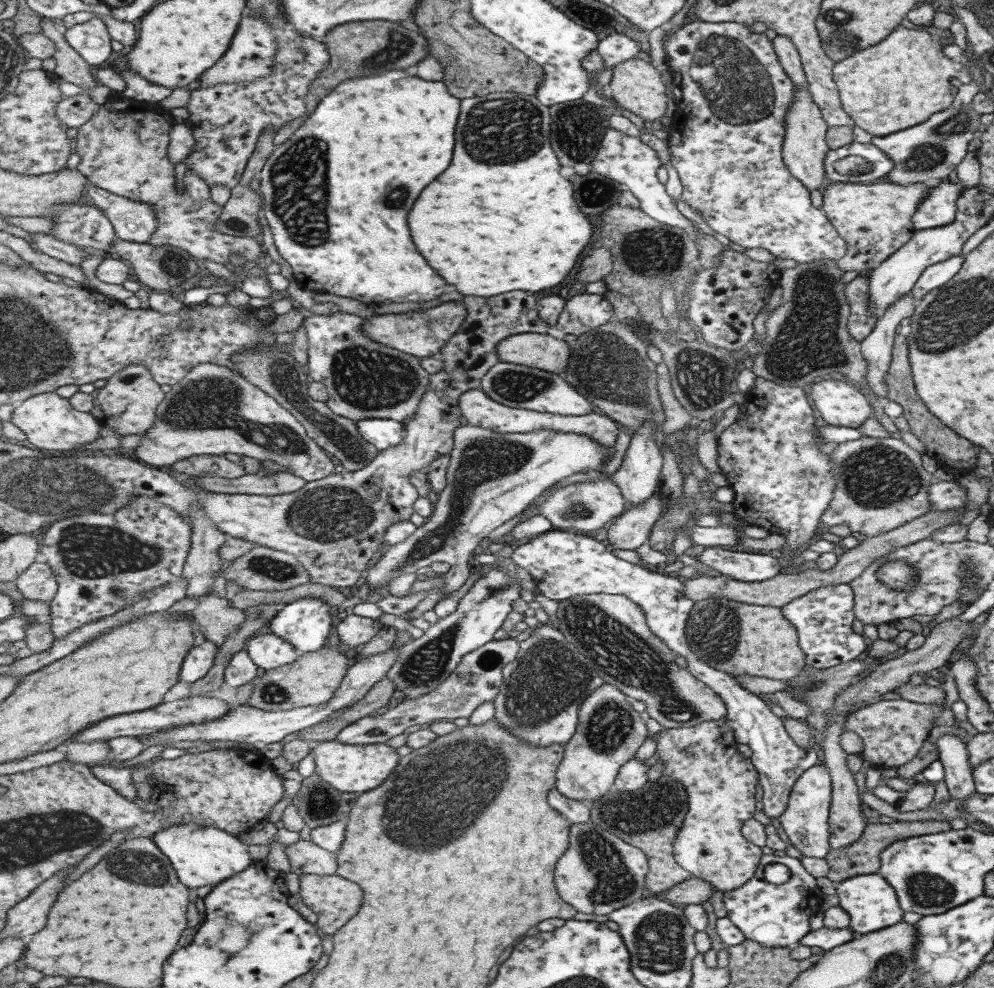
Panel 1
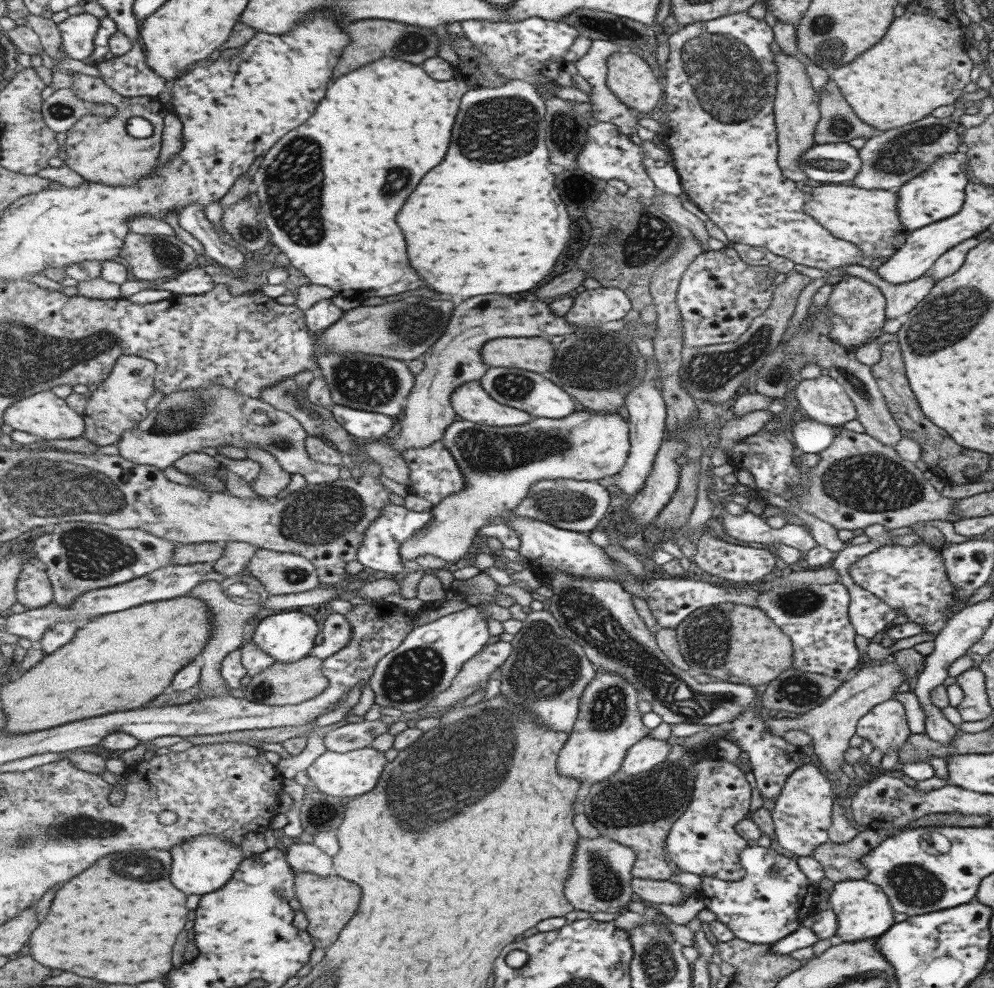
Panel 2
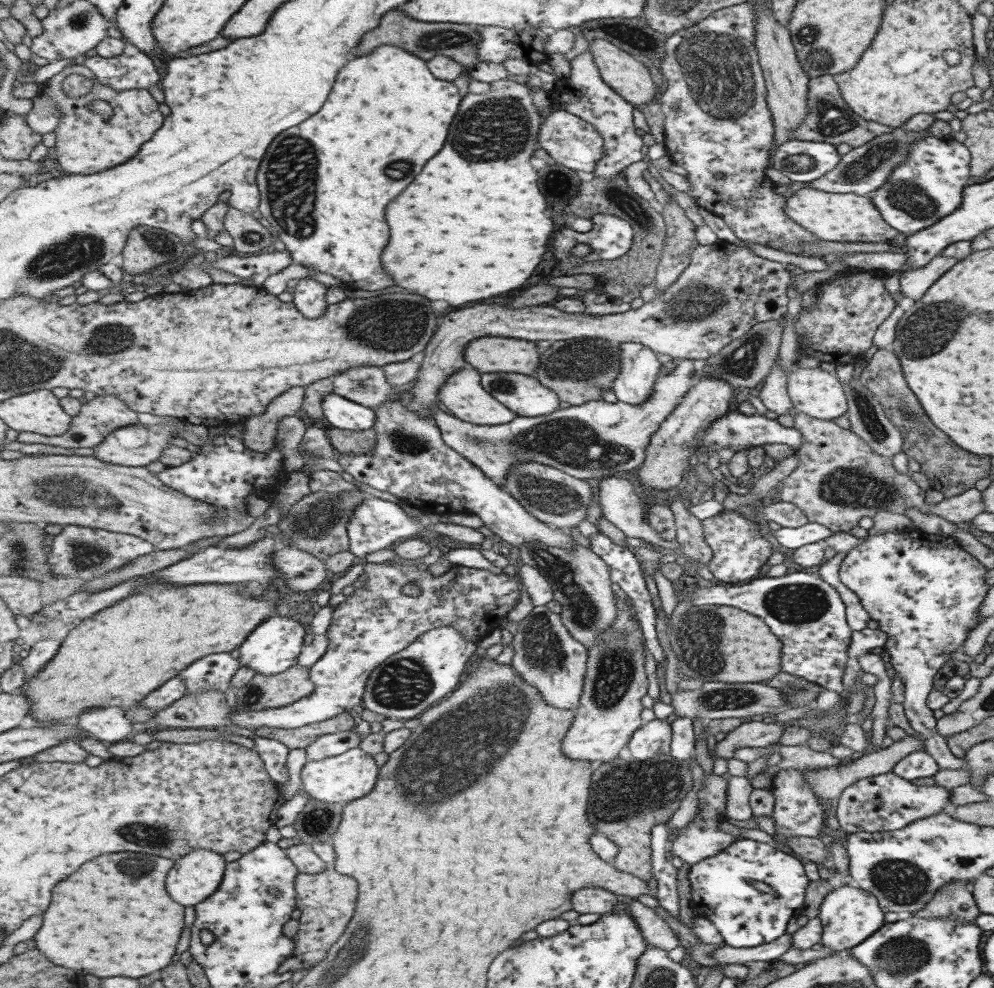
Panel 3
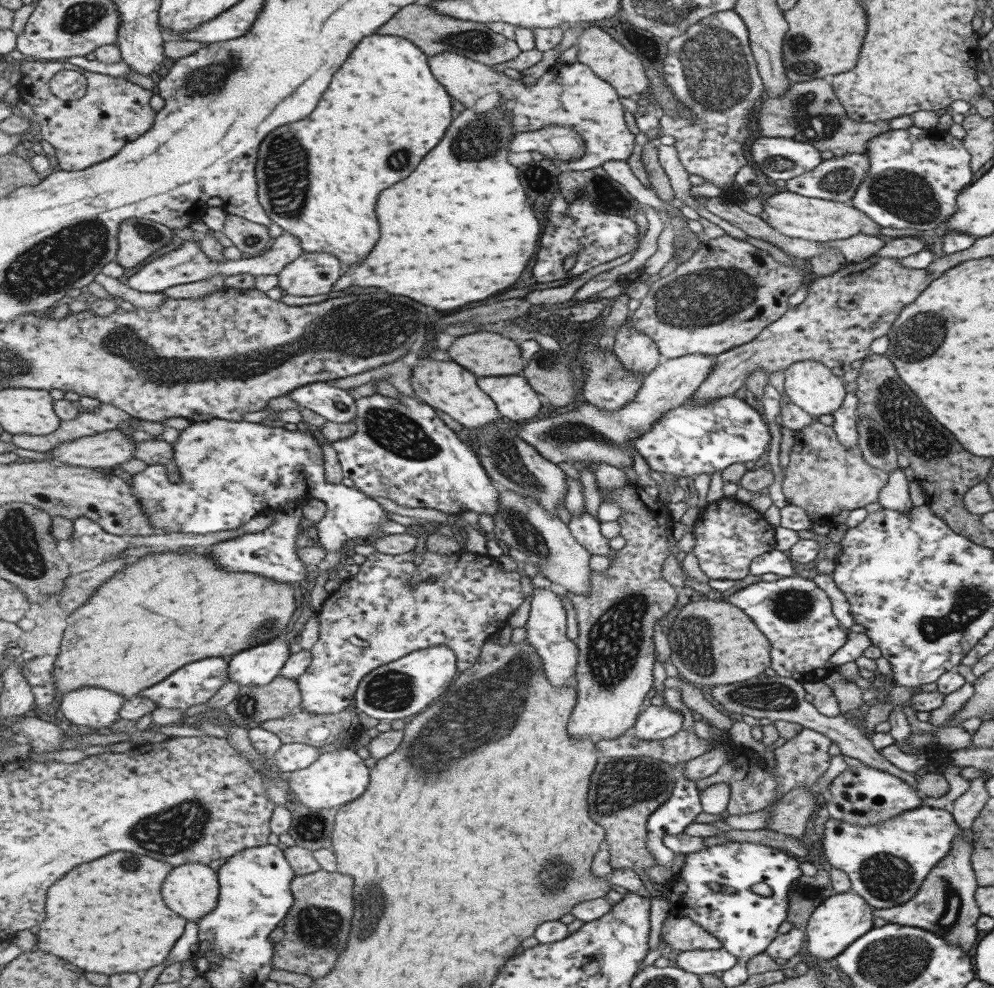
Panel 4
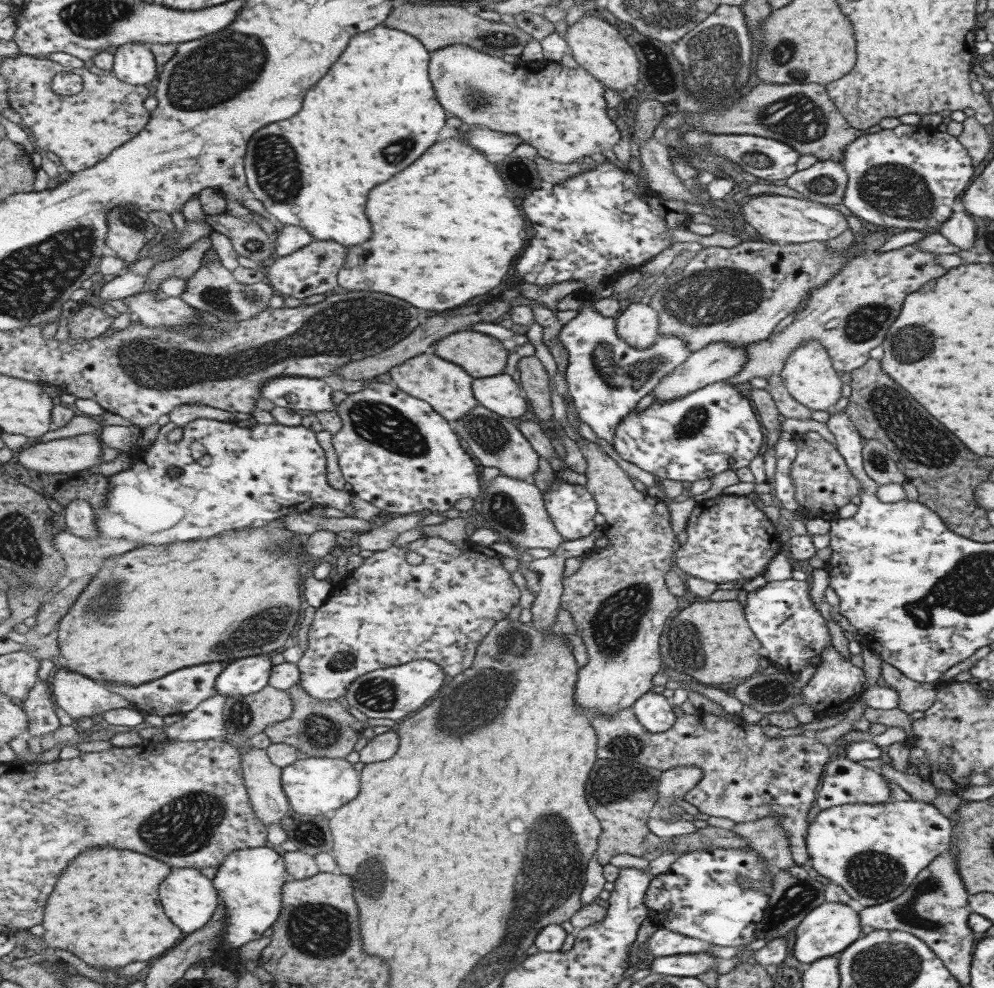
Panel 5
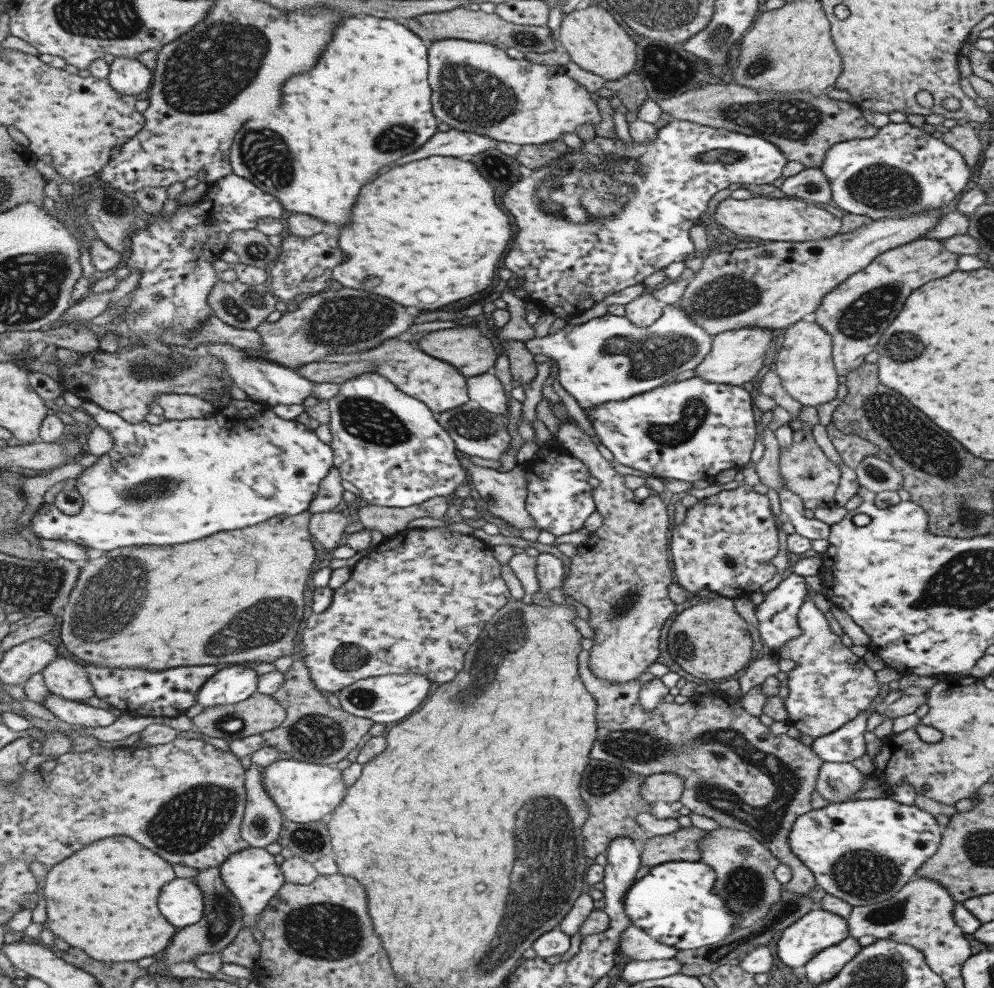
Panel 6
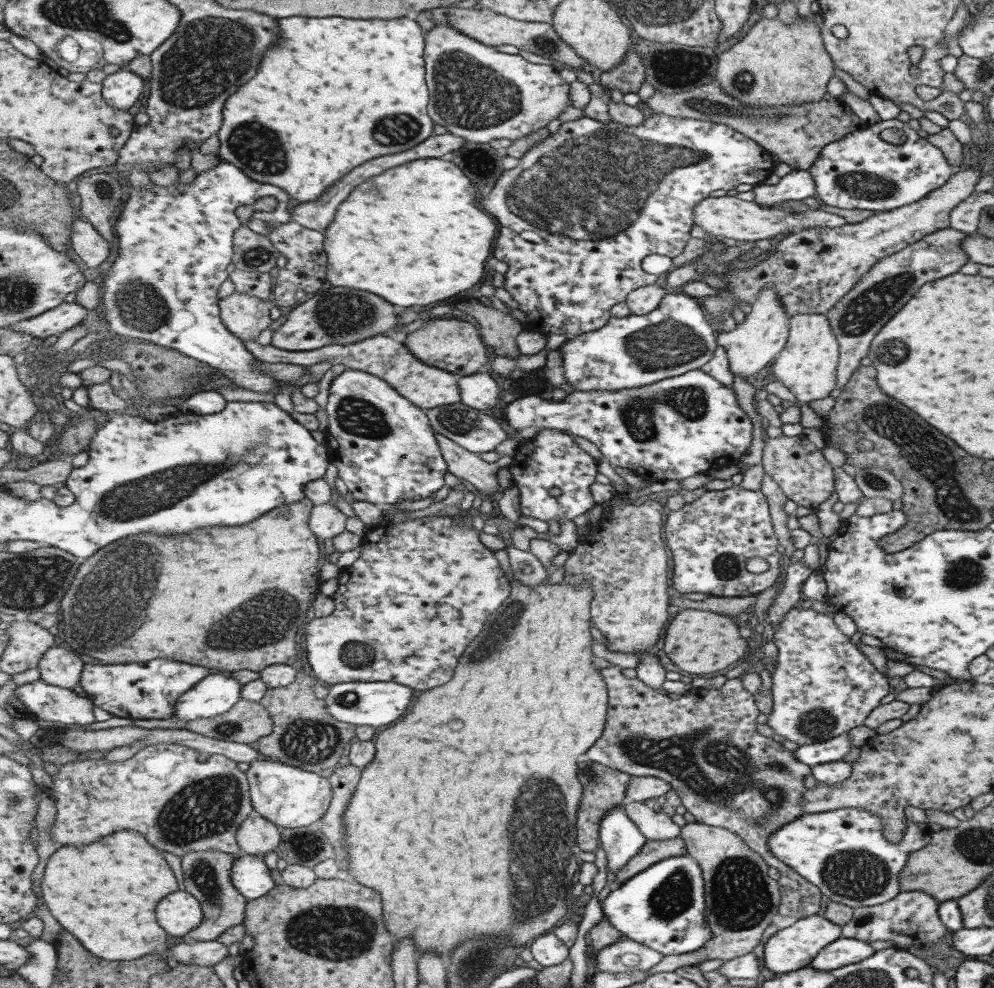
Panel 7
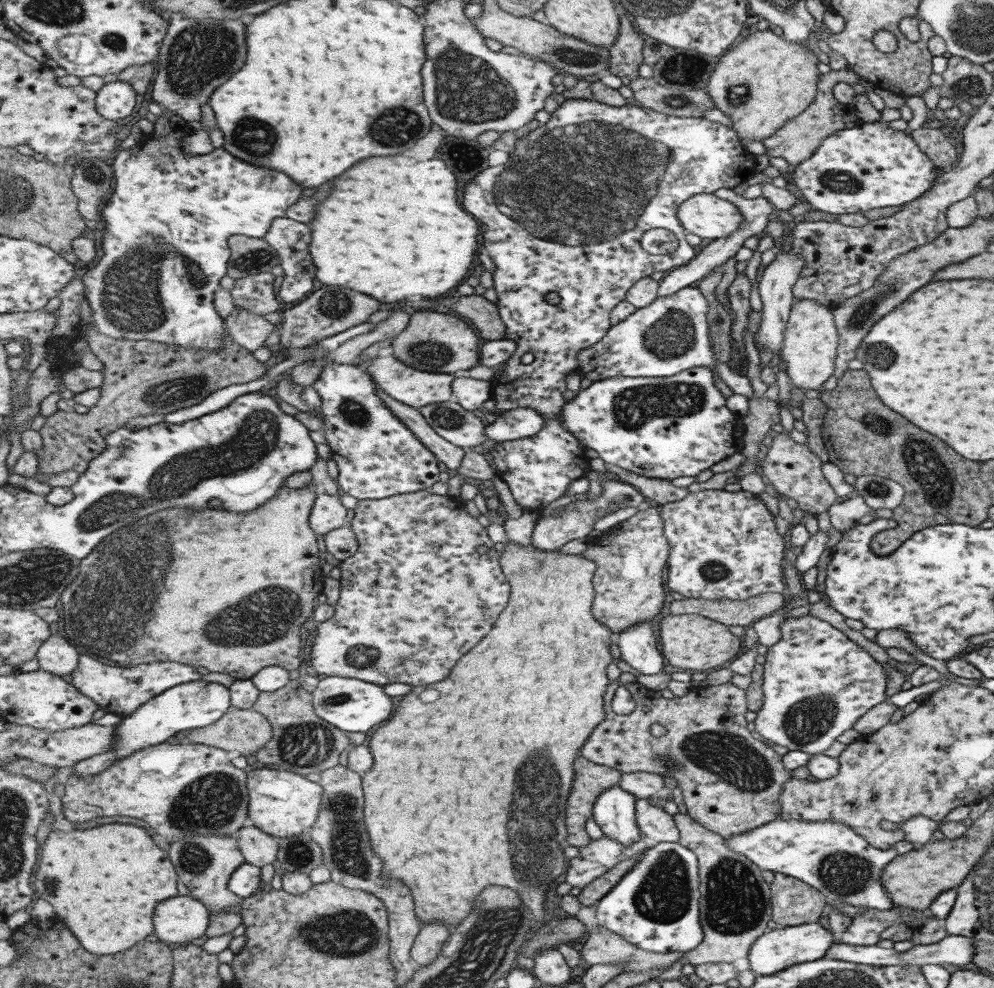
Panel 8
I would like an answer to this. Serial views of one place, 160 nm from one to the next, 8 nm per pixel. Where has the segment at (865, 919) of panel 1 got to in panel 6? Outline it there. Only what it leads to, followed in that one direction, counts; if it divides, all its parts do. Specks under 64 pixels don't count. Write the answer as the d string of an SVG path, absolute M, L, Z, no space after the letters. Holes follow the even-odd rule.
M820 909L811 910L781 932L781 938L775 941L775 956L786 968L794 969L804 966L817 952L821 952L823 948L840 943L841 940L847 937L846 919Z

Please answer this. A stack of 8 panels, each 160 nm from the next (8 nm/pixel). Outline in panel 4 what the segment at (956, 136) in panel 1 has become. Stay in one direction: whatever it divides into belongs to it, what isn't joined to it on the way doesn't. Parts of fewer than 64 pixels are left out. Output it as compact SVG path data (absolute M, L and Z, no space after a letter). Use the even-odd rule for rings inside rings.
M864 152L861 154L853 153L831 157L827 160L822 160L819 164L815 165L815 168L799 174L799 176L788 178L785 188L789 192L794 192L807 198L845 202L853 196L854 190L859 186L860 180L865 176L867 167L868 158Z

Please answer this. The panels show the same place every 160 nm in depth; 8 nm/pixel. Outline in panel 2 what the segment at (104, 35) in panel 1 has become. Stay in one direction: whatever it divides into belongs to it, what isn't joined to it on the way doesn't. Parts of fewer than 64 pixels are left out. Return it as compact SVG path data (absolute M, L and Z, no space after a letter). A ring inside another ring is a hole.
M80 13L78 15L71 15L64 21L58 24L59 30L62 32L62 50L69 58L81 60L88 63L89 58L96 49L95 37L98 35L99 29L102 26L101 20L93 16L93 14Z

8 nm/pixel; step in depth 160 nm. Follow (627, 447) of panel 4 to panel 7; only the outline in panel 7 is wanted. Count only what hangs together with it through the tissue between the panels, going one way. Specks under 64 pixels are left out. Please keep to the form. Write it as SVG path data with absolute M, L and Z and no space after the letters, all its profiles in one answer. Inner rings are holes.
M771 285L763 287L757 293L749 309L744 311L744 315L743 321L731 331L717 335L716 344L725 349L729 372L749 380L763 366L771 364L782 350L788 335L789 316L778 301L778 296Z

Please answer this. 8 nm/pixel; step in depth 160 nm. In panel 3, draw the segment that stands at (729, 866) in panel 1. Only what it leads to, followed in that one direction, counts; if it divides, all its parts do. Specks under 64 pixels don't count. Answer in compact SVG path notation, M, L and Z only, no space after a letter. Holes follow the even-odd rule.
M703 773L701 787L696 794L699 812L687 825L675 830L669 841L669 851L685 864L689 864L689 866L697 864L700 860L712 858L712 856L721 852L723 848L737 839L737 836L721 832L718 829L718 824L726 820L724 810L727 780L713 773L707 775L706 779L704 776L705 774Z

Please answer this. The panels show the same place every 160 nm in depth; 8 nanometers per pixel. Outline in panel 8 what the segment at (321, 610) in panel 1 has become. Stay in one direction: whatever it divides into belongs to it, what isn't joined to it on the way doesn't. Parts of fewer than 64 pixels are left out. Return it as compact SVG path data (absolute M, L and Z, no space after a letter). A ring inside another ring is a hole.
M204 681L179 684L175 688L145 702L132 715L123 716L116 724L116 743L110 750L119 759L128 758L150 745L165 742L167 738L183 736L186 731L215 724L232 707L231 690L227 686Z

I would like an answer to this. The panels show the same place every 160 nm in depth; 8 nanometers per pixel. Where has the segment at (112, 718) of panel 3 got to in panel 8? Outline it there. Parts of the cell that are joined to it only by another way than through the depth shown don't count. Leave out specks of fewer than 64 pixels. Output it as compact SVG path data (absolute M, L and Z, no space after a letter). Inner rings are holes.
M58 633L51 635L40 647L36 658L39 660L39 668L51 671L56 675L65 676L72 674L80 661L79 651L68 637Z

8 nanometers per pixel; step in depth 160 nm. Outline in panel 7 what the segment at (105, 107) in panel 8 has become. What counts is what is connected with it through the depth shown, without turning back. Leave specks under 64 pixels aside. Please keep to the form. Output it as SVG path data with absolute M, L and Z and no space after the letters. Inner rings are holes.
M123 69L107 76L102 82L106 103L119 110L134 110L143 95L145 78Z

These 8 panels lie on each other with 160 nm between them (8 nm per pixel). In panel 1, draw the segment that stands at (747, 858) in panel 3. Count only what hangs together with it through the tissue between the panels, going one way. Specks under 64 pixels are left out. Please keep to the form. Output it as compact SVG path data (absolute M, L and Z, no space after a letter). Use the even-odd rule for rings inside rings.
M761 855L756 864L753 876L737 890L722 892L721 902L727 912L726 918L731 925L743 934L746 940L759 943L764 947L773 947L776 951L791 949L798 941L811 932L808 919L818 914L821 892L812 877L802 866L800 860L787 855ZM779 862L789 869L790 878L785 884L771 884L762 878L766 864Z

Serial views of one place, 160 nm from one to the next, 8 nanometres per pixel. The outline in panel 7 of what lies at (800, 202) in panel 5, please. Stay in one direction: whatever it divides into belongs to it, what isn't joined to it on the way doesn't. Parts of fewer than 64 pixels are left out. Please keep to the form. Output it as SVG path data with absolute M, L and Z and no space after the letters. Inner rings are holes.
M734 196L707 197L695 203L693 210L693 224L702 228L703 232L709 233L714 239L732 238L738 243L761 240L763 238L775 241L782 238L781 234L795 233L808 228L835 228L843 226L846 220L841 216L829 214L819 209L809 209L801 214L786 214L783 210L775 210L769 206L759 206L753 201L747 202Z

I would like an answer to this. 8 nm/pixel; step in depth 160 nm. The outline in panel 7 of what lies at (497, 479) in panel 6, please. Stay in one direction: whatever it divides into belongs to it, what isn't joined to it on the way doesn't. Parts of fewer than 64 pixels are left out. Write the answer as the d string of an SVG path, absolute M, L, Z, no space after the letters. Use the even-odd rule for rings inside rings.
M435 431L435 437L439 440L439 447L443 457L446 458L450 474L455 475L459 480L468 481L477 490L485 492L493 502L499 499L502 495L502 492L497 494L500 491L499 482L497 482L497 472L500 467L496 463L481 460L479 454L469 452L437 431Z

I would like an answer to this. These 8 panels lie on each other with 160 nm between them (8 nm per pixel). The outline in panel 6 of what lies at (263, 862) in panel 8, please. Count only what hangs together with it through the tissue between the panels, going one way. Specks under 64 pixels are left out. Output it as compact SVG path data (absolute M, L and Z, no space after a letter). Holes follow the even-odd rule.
M252 764L246 771L248 801L242 836L252 847L266 848L280 837L286 817L264 787L262 767Z

